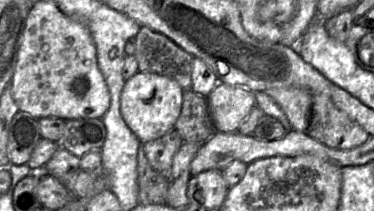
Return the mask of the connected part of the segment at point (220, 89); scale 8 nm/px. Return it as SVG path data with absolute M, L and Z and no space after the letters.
M218 83L207 97L214 128L235 132L255 107L254 92L239 86Z

